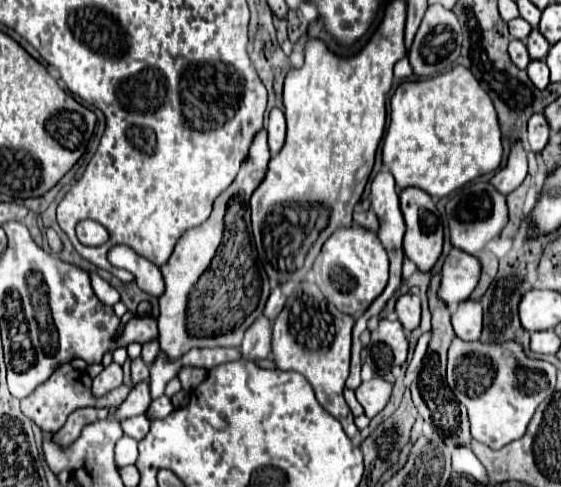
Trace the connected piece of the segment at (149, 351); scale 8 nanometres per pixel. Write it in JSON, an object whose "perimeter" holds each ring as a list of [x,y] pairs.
{"perimeter":[[[153,338],[153,340],[149,340],[149,342],[145,342],[145,344],[143,344],[143,352],[141,352],[141,356],[143,356],[143,358],[145,358],[145,362],[151,366],[153,358],[157,356],[157,352],[159,352],[159,340],[157,340],[157,338]]]}

